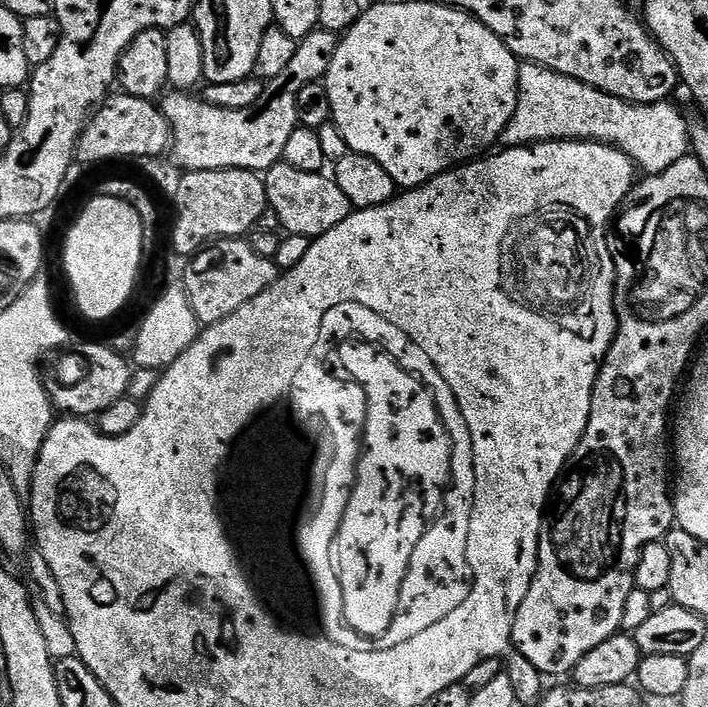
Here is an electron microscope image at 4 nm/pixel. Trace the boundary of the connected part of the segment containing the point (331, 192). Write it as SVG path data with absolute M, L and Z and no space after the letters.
M280 161L272 168L267 169L264 176L265 188L269 205L278 212L283 229L292 236L304 236L308 239L316 239L324 233L328 233L339 222L344 222L349 214L354 210L346 194L331 177L326 178L323 173L300 171L294 169L288 163Z

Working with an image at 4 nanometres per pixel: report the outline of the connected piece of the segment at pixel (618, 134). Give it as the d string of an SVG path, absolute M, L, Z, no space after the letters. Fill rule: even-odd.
M524 62L518 74L518 102L502 137L509 148L523 144L541 144L547 140L591 140L620 148L645 173L656 175L687 155L687 119L669 101L632 104L617 96L599 92L589 84L544 68L541 64Z

